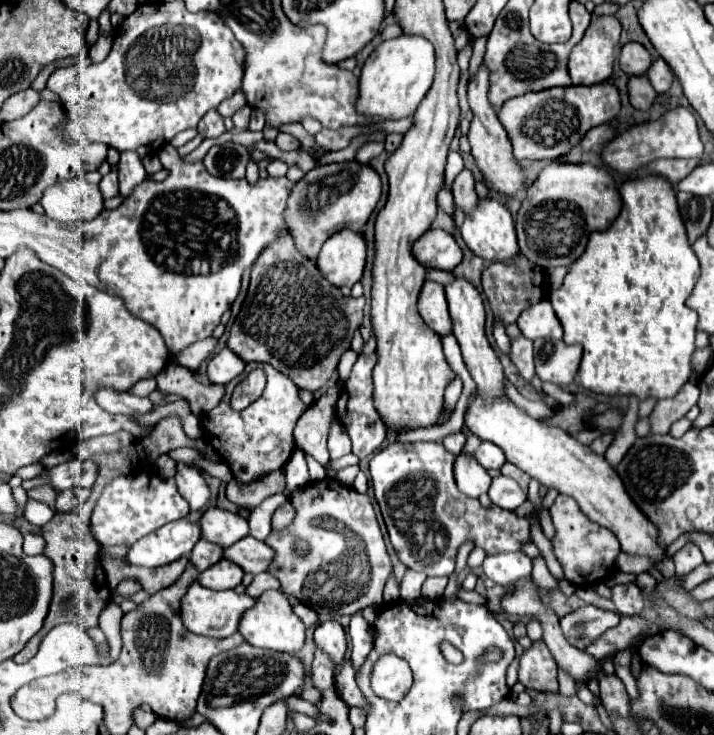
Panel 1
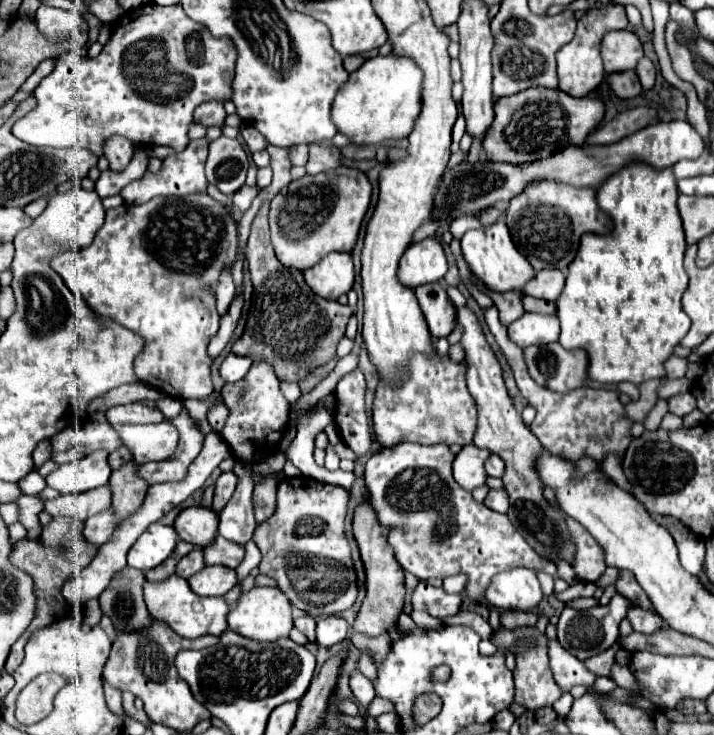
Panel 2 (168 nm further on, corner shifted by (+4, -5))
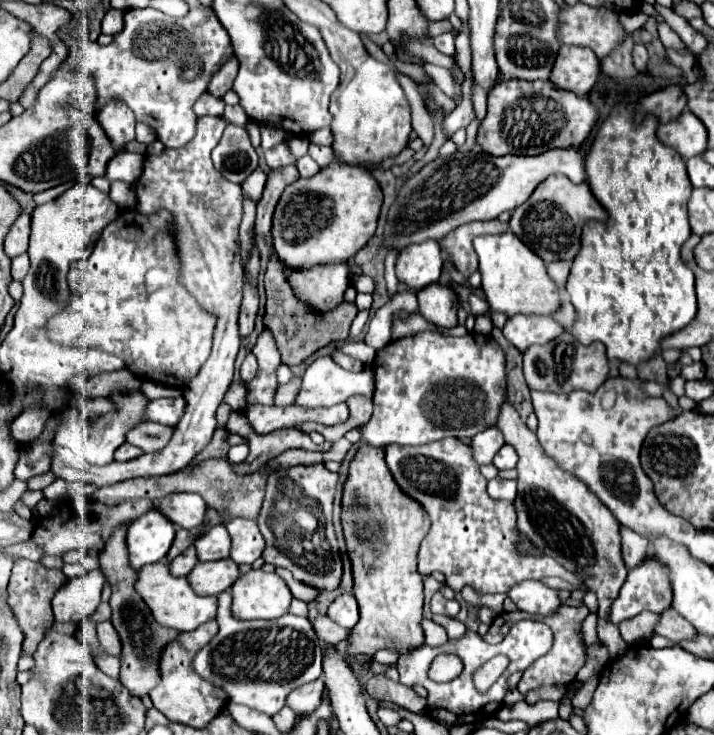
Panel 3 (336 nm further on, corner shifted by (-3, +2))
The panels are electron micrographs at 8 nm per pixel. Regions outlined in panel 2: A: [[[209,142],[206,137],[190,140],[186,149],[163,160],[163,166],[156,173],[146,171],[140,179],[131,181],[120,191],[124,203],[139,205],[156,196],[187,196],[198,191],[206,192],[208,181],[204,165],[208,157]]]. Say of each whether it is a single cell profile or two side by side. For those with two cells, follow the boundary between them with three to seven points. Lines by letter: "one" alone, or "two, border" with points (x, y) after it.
A: one

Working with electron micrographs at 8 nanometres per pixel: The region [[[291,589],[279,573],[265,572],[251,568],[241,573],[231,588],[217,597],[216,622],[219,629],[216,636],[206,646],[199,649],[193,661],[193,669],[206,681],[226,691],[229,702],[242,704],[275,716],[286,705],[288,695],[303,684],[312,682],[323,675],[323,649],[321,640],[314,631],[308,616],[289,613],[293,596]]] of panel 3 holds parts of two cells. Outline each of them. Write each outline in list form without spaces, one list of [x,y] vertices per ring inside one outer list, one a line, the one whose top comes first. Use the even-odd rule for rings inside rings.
[[[251,568],[248,572],[241,573],[234,581],[229,592],[232,596],[231,612],[234,619],[238,620],[273,620],[289,613],[293,596],[291,589],[280,577],[279,573],[265,572],[262,569]]]
[[[229,589],[217,600],[218,633],[196,653],[193,669],[226,691],[229,702],[272,717],[286,705],[293,690],[323,675],[324,646],[308,616],[287,613],[273,620],[238,620],[232,616]]]

